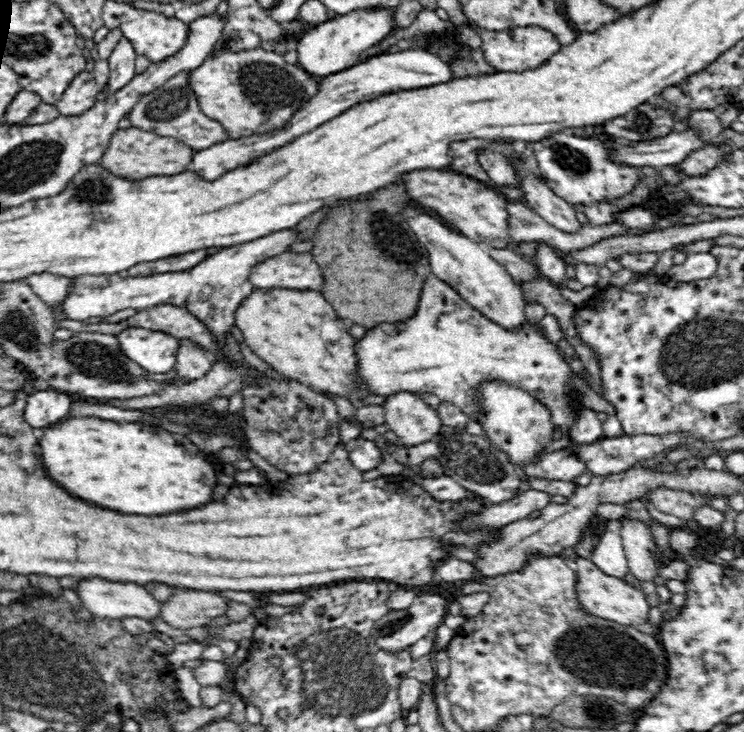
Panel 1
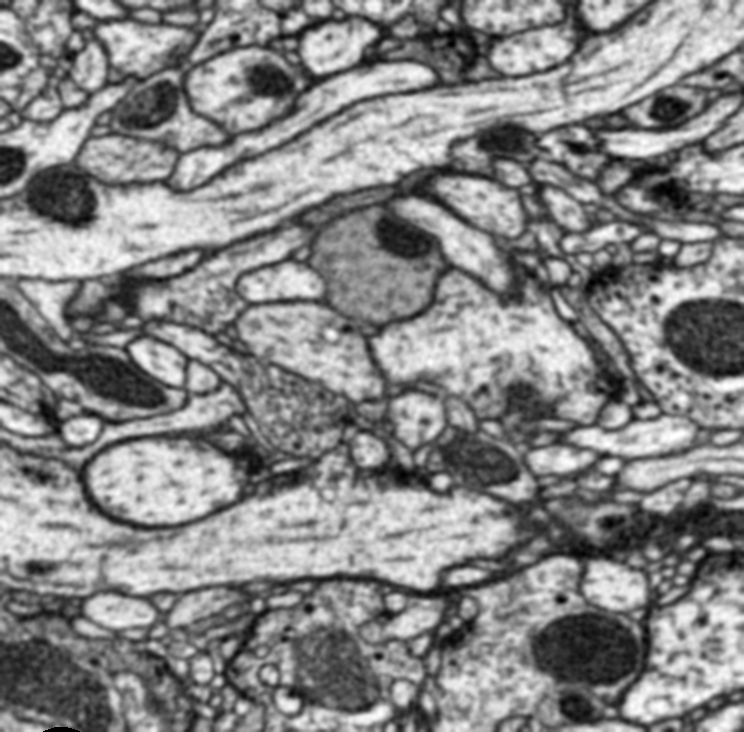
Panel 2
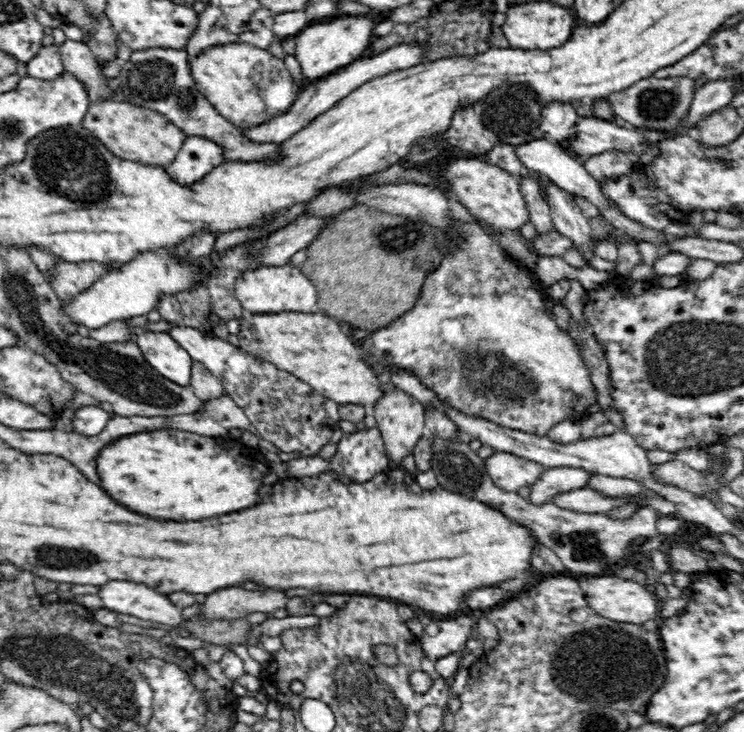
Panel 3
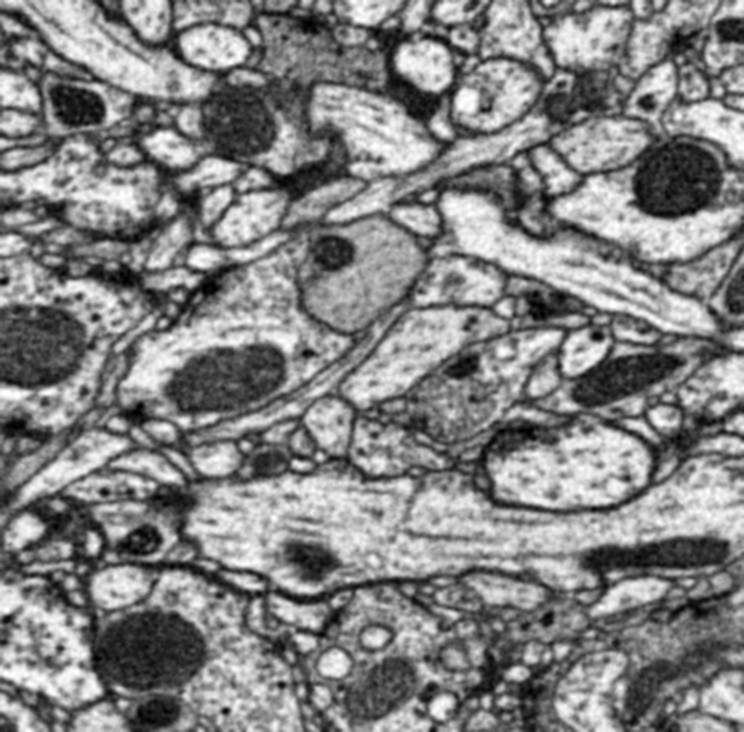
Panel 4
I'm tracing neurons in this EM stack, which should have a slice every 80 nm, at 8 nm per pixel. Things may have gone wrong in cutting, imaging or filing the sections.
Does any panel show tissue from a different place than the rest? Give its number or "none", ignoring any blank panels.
none

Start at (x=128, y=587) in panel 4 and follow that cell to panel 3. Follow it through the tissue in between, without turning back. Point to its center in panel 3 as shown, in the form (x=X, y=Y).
(x=610, y=597)

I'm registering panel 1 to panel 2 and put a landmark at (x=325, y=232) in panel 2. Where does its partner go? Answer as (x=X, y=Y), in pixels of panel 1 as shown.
(x=328, y=227)

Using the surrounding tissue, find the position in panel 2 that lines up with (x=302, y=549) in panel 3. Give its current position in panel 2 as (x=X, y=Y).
(x=291, y=539)

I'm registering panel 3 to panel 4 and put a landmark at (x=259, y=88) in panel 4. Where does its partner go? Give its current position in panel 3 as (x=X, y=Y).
(x=497, y=67)

